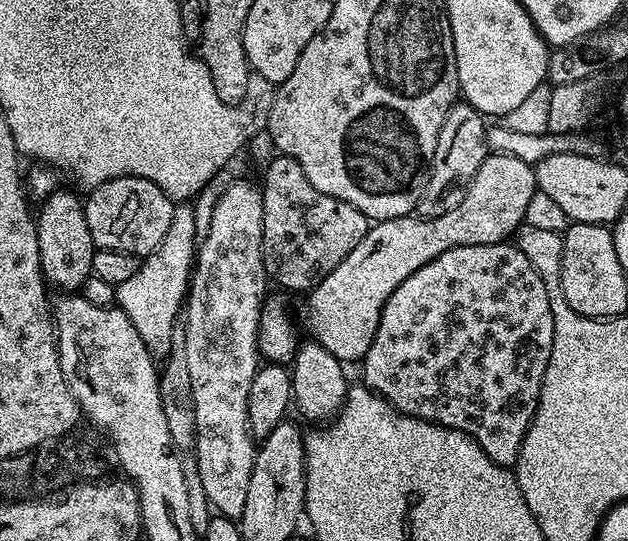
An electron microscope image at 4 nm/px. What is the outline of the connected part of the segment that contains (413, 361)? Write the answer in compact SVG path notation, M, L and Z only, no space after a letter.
M499 242L489 246L463 246L454 248L450 252L442 252L430 264L418 268L386 300L382 308L382 316L378 324L378 332L374 332L374 340L370 348L364 353L362 367L364 366L363 385L381 394L395 410L409 414L411 418L421 418L427 422L437 422L439 426L454 428L468 434L500 466L511 467L515 463L518 452L522 448L522 440L536 415L542 376L546 376L546 364L550 364L550 352L554 348L554 312L550 312L550 296L546 296L546 284L542 284L542 276L534 272L534 264L526 260L526 256L515 244Z

